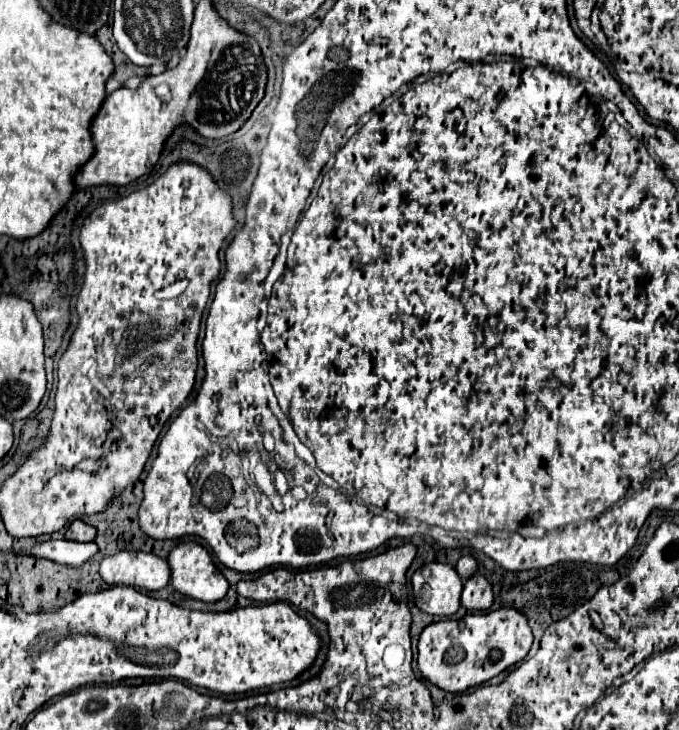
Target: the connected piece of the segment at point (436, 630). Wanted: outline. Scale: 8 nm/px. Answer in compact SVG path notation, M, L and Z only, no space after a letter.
M503 607L487 613L467 613L463 619L443 619L423 629L419 637L419 673L443 691L461 693L477 687L511 665L523 661L531 649L533 633L527 617L517 609Z

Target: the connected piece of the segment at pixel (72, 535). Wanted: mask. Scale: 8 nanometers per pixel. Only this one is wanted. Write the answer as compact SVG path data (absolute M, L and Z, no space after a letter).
M75 519L75 521L69 525L69 529L67 529L67 533L65 533L65 539L85 543L85 541L93 541L93 539L95 539L95 533L97 533L97 531L95 531L93 525L87 525L87 523L83 523L81 519Z

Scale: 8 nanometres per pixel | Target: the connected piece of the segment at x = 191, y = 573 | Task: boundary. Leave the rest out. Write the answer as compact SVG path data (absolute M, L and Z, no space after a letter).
M197 541L177 543L167 557L171 569L171 587L181 595L213 603L225 597L229 583L217 571L211 555Z

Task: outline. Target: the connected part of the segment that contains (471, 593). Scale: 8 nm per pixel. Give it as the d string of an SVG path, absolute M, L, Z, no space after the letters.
M475 573L463 587L461 605L469 611L485 611L493 605L493 589L491 583L481 575Z

